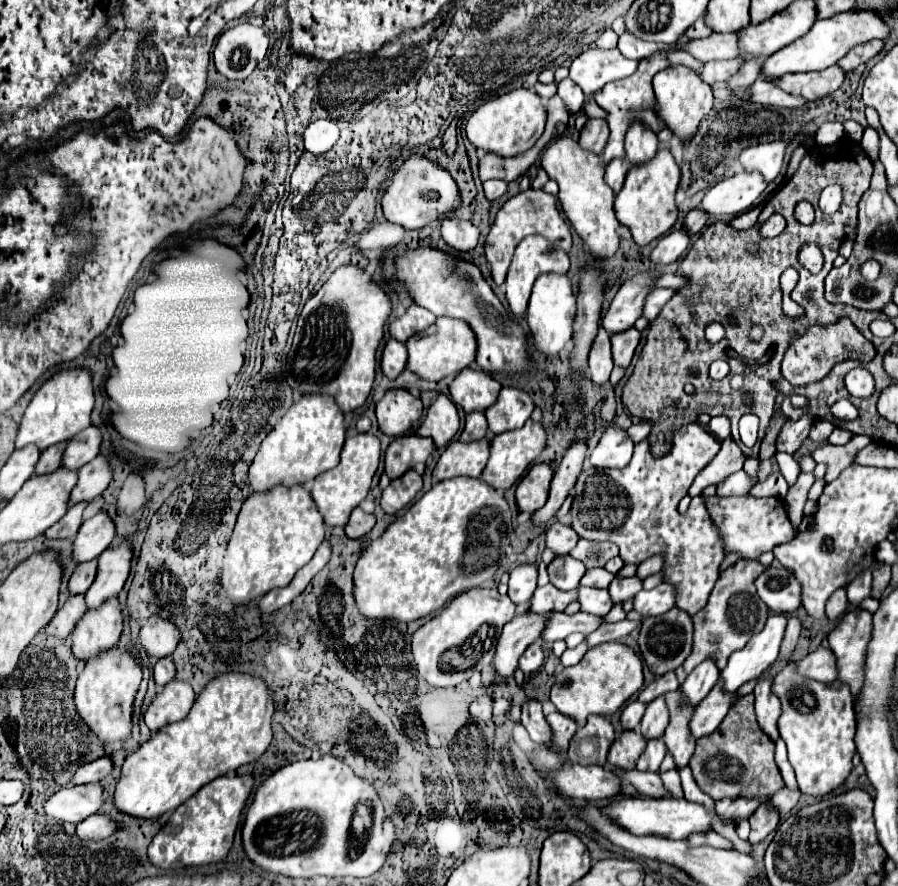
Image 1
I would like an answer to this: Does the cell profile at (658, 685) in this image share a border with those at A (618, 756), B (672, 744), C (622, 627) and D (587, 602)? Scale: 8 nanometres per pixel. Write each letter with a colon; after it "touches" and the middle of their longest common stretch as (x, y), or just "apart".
A: apart
B: touches (670, 691)
C: apart
D: apart

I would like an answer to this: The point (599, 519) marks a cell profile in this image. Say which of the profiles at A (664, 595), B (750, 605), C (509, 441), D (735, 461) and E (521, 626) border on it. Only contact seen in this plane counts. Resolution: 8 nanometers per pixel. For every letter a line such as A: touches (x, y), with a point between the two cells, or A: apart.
A: touches (675, 589)
B: touches (708, 597)
C: apart
D: touches (703, 468)
E: apart

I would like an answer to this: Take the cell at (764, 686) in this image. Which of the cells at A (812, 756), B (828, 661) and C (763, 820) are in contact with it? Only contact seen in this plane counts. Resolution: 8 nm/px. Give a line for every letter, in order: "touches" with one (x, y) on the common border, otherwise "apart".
A: touches (780, 704)
B: apart
C: touches (757, 720)

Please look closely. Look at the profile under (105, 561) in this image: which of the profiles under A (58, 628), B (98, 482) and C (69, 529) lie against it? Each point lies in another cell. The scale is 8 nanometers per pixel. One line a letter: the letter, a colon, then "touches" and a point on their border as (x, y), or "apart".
A: touches (85, 602)
B: apart
C: apart

